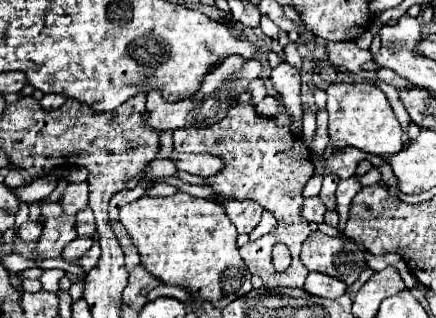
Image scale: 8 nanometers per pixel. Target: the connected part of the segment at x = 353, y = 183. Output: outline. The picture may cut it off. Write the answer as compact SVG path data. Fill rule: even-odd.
M353 175L345 181L339 181L337 185L337 213L339 213L339 231L343 231L347 219L349 219L349 205L351 199L357 195L357 191L361 189L361 181L359 175Z

